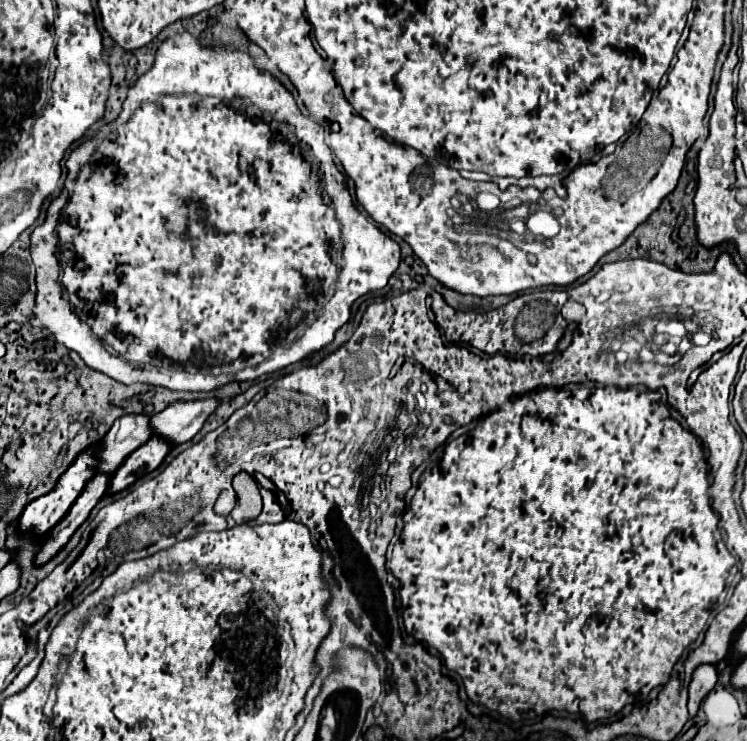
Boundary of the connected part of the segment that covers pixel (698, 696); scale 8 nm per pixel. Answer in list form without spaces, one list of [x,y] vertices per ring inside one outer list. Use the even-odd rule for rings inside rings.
[[[702,664],[696,668],[692,682],[690,682],[690,698],[688,698],[688,712],[694,718],[700,702],[706,698],[706,694],[716,686],[716,668],[710,664]]]

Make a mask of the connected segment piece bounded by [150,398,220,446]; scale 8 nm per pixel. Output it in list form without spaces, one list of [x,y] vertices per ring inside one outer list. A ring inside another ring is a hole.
[[[216,398],[196,400],[196,402],[174,402],[166,410],[150,418],[152,434],[166,440],[172,446],[192,440],[192,436],[202,428],[204,420],[220,406]]]

